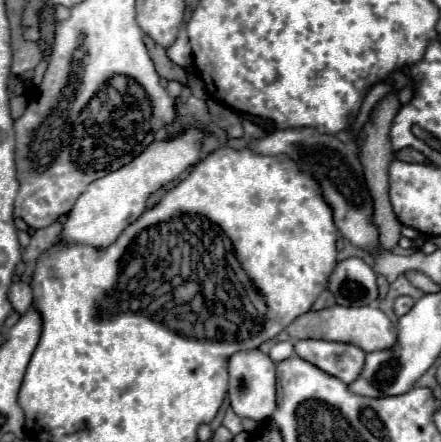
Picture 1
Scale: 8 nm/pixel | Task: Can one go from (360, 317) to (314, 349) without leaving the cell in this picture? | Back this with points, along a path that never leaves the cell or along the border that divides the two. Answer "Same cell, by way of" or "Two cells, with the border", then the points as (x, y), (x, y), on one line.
Two cells, with the border (294, 341), (304, 339), (323, 339), (331, 342), (344, 342), (347, 344), (357, 345), (359, 346), (359, 348), (362, 348), (366, 353)

